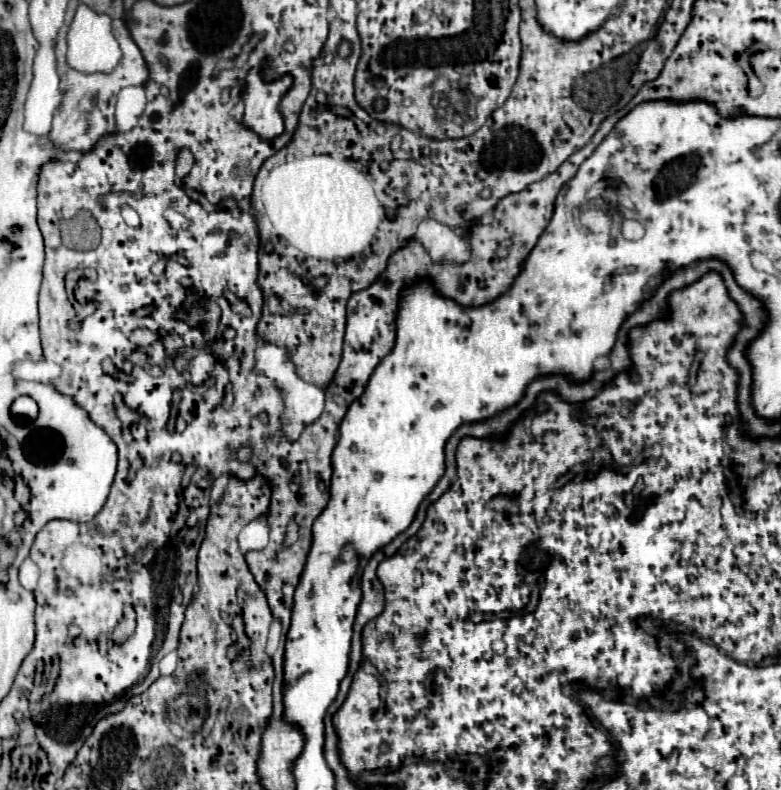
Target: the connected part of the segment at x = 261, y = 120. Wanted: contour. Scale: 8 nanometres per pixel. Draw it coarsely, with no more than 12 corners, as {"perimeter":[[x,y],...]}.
{"perimeter":[[260,69],[246,75],[244,125],[262,139],[278,137],[278,103],[290,75],[264,83]]}

